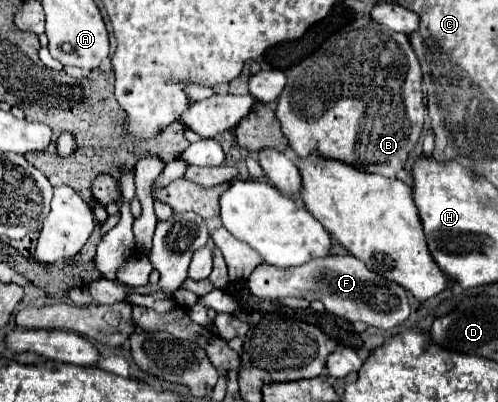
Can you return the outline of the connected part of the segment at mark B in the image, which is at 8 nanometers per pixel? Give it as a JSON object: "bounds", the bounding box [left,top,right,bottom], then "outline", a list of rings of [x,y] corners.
{"bounds":[275,18,427,178],"outline":[[[361,18],[329,36],[319,50],[287,70],[287,84],[277,100],[275,116],[281,122],[281,130],[289,140],[289,146],[299,158],[305,160],[317,152],[317,156],[347,162],[361,172],[395,178],[397,172],[403,170],[409,152],[415,148],[421,136],[425,112],[427,108],[423,104],[421,92],[421,68],[411,48],[409,36],[393,32],[373,20]]]}

